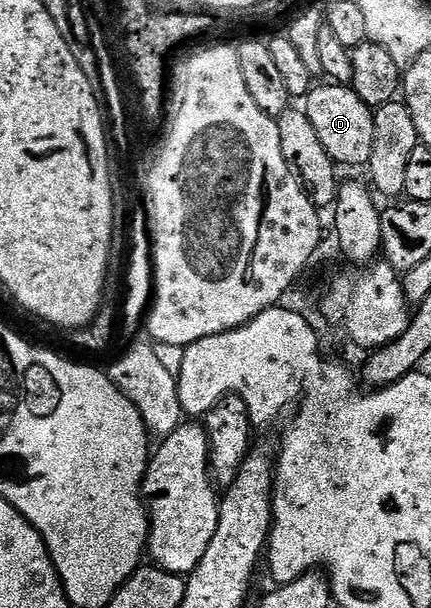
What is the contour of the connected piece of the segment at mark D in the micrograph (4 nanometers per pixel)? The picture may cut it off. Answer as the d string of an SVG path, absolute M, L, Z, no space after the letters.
M315 84L311 88L310 94L304 99L304 108L324 151L328 151L335 166L369 166L372 159L372 143L376 139L374 109L366 105L364 99L360 99L360 95L356 95L350 85L321 84Z

